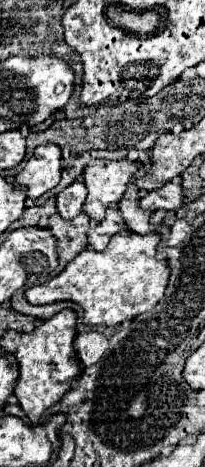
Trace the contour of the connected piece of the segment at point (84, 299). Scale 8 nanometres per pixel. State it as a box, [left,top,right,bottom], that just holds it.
[25,232,171,326]

